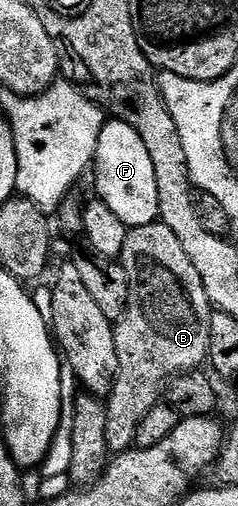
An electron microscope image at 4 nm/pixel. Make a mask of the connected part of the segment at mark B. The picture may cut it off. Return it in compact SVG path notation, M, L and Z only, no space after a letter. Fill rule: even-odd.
M160 220L146 226L132 227L127 240L123 240L123 252L119 261L121 267L127 272L129 299L123 316L113 328L119 368L115 376L115 384L105 402L107 444L114 455L124 454L134 445L135 432L139 432L139 424L143 421L143 416L147 416L151 408L159 405L163 398L163 391L172 379L206 365L209 356L211 313L207 288L203 288L203 280L199 272L195 272L195 264L191 264L187 252L183 252L183 244L179 244L175 232L171 232L171 228L164 226Z

